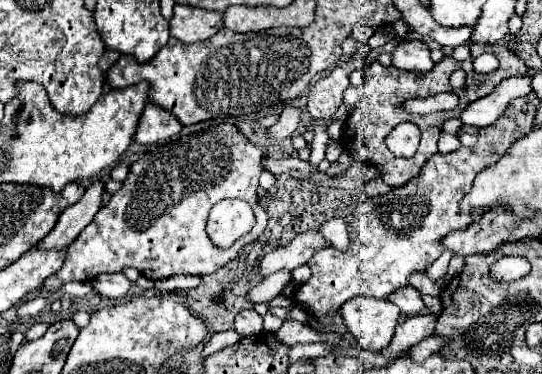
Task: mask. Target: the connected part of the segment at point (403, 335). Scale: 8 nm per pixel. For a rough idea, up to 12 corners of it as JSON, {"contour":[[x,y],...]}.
{"contour":[[415,315],[399,323],[393,343],[379,355],[397,357],[427,339],[435,315]]}

